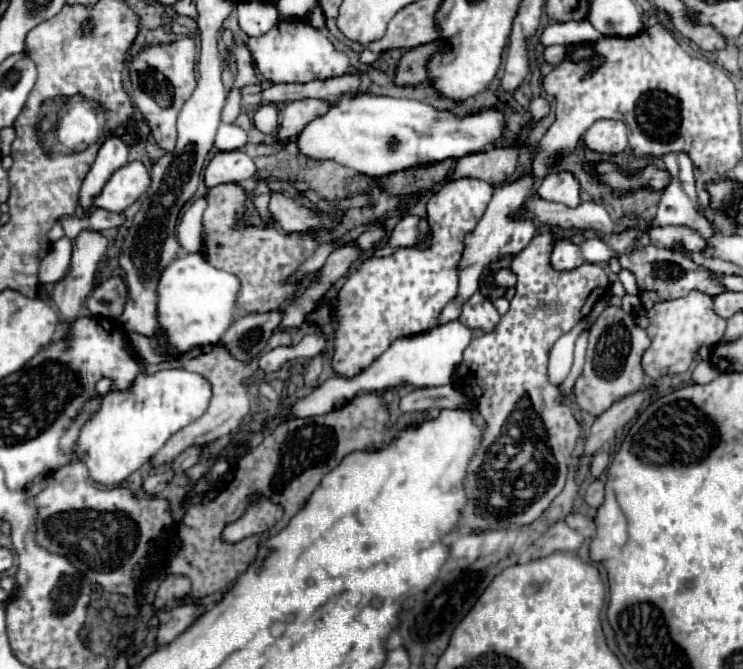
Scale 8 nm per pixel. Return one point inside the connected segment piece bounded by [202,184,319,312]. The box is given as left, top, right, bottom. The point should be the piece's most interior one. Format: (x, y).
(262, 258)

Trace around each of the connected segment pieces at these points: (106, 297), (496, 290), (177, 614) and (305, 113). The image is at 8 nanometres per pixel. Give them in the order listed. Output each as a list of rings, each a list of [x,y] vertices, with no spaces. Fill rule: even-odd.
[[[109,278],[87,298],[87,310],[95,316],[119,318],[127,300],[127,288],[121,278]]]
[[[487,272],[487,274],[485,274],[485,278],[481,280],[481,294],[485,294],[485,296],[491,298],[491,300],[497,300],[497,298],[505,296],[507,288],[495,286],[495,284],[493,284],[493,278],[495,278],[495,272]]]
[[[177,604],[175,608],[167,608],[163,610],[159,616],[163,616],[163,622],[159,626],[157,638],[155,642],[159,646],[169,644],[173,638],[177,638],[189,624],[193,624],[193,620],[201,614],[203,610],[197,604]]]
[[[303,98],[301,102],[289,102],[283,112],[283,128],[279,132],[279,140],[295,138],[307,122],[311,122],[319,114],[325,114],[327,110],[329,110],[329,102],[325,100]]]

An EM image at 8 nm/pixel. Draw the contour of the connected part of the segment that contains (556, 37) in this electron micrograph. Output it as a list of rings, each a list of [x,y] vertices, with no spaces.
[[[587,20],[581,22],[555,22],[551,26],[545,28],[545,32],[541,34],[541,44],[543,46],[553,46],[553,44],[561,44],[561,46],[569,46],[569,44],[577,44],[577,42],[593,42],[603,38],[601,32],[597,32]]]

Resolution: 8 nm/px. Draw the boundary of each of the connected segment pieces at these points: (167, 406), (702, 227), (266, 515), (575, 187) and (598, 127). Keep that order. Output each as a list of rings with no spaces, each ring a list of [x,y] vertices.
[[[161,370],[155,374],[139,372],[129,390],[111,392],[103,398],[99,412],[85,422],[79,432],[79,448],[89,448],[83,462],[93,482],[101,486],[117,486],[129,474],[139,470],[151,456],[181,428],[201,418],[209,408],[211,386],[205,376],[187,370]]]
[[[665,154],[663,162],[667,166],[667,172],[671,174],[669,186],[665,188],[661,202],[659,202],[659,210],[657,216],[653,218],[653,224],[685,224],[695,228],[701,236],[709,238],[713,234],[719,234],[715,222],[711,222],[703,212],[701,212],[701,204],[699,204],[699,196],[697,196],[697,188],[695,188],[695,174],[693,174],[693,164],[689,160],[687,154]]]
[[[259,500],[259,504],[253,504],[247,508],[247,512],[233,524],[229,524],[223,530],[223,540],[227,542],[239,542],[247,536],[259,534],[269,530],[279,518],[283,510],[277,504],[271,504],[267,500]]]
[[[569,170],[551,172],[539,186],[539,196],[549,202],[561,202],[567,206],[579,206],[579,180]]]
[[[599,120],[585,132],[585,146],[599,154],[621,154],[627,148],[627,126],[615,120]]]

